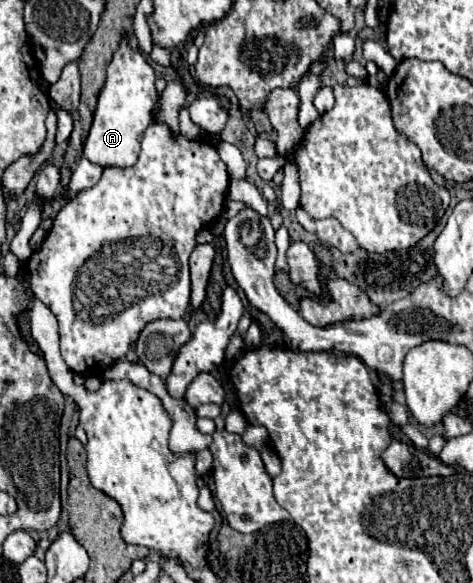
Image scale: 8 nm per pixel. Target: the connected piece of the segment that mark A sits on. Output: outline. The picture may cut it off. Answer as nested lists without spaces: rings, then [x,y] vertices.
[[[123,40],[119,50],[113,54],[111,64],[107,66],[107,80],[99,94],[99,104],[95,110],[89,136],[85,140],[83,156],[93,164],[99,164],[101,168],[133,166],[141,150],[143,132],[147,124],[153,122],[151,112],[155,102],[155,70],[141,52],[133,52],[129,44]]]

